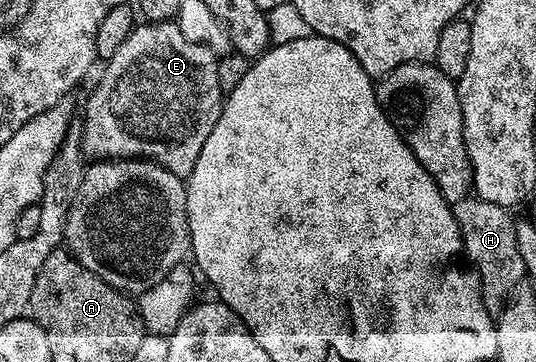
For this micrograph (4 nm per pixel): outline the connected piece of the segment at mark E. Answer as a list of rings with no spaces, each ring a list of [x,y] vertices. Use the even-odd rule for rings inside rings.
[[[165,18],[137,23],[103,67],[104,73],[84,110],[85,157],[143,158],[156,161],[181,178],[191,176],[194,162],[198,162],[198,154],[202,154],[202,146],[206,146],[206,138],[210,138],[210,130],[214,130],[226,99],[218,82],[217,54],[207,45],[191,41],[177,23]]]

